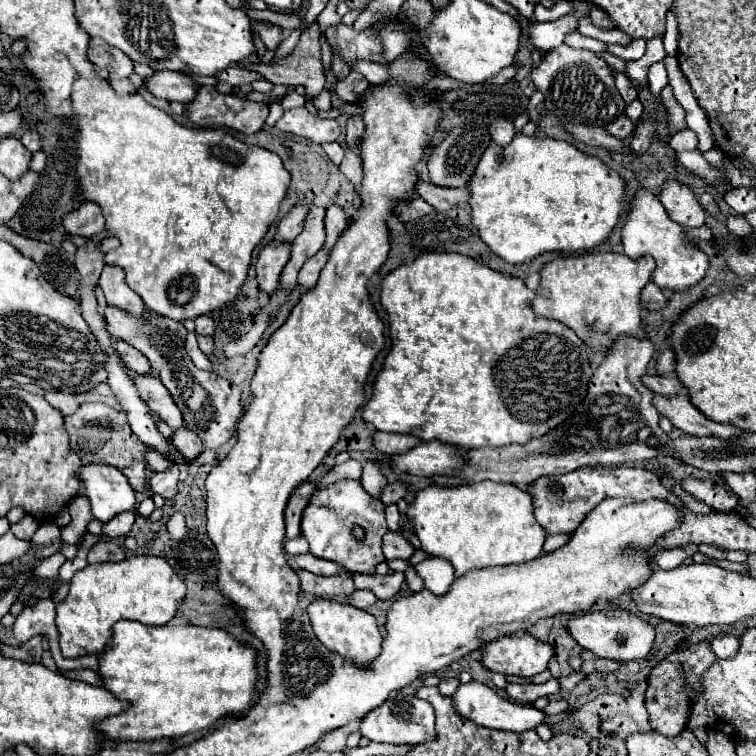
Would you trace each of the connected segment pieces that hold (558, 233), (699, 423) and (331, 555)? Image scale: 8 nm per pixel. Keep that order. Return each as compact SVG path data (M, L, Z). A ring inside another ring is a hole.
M516 134L506 150L492 144L484 152L468 188L472 194L470 206L474 226L478 226L482 240L486 240L492 252L510 264L522 264L546 252L576 254L596 248L610 238L626 198L626 180L602 160L580 152L570 142L524 134Z
M686 392L678 394L674 398L664 398L664 396L656 394L654 406L658 408L658 412L662 416L670 418L676 428L680 428L682 432L686 432L690 436L716 436L722 440L734 440L734 438L746 434L744 430L734 428L732 424L720 424L720 422L714 422L708 416L704 416L692 404L692 400Z
M338 480L322 490L316 490L308 502L308 506L302 512L302 536L308 540L310 544L310 552L318 558L324 560L334 560L338 564L342 564L344 568L348 568L352 574L360 572L360 574L374 574L376 572L376 564L384 560L384 552L382 552L382 536L388 532L386 526L386 518L384 518L384 504L380 500L374 500L358 480ZM354 524L364 526L366 530L366 540L364 542L356 542L350 528Z

